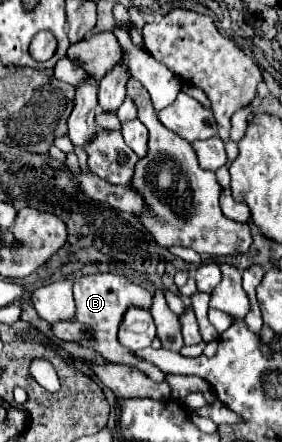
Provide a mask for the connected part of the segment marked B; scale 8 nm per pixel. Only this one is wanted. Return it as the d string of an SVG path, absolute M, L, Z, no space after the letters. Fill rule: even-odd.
M103 271L103 273L85 275L85 277L75 279L73 295L75 295L75 317L71 321L57 321L57 323L51 325L55 339L79 343L81 347L99 353L105 361L133 365L139 371L143 371L149 379L153 379L155 383L165 381L167 373L163 373L157 365L153 365L149 361L143 361L141 357L135 357L135 353L131 349L123 347L117 339L117 331L119 331L119 325L121 325L123 315L125 315L127 309L139 307L139 309L151 311L151 305L153 305L153 293L151 291L147 291L145 287L129 281L123 275ZM85 333L89 333L89 335L85 335Z

